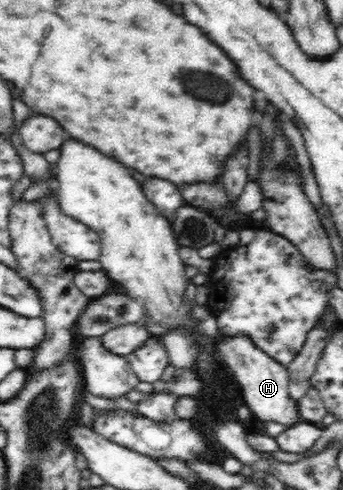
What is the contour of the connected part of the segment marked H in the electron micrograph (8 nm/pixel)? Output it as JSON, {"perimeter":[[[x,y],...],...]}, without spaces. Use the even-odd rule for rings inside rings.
{"perimeter":[[[245,334],[228,337],[219,335],[217,344],[219,360],[232,372],[235,383],[240,385],[246,405],[252,411],[254,419],[260,422],[273,421],[280,425],[294,426],[301,422],[297,402],[289,394],[289,375],[284,366],[276,359],[272,359],[255,346]]]}

